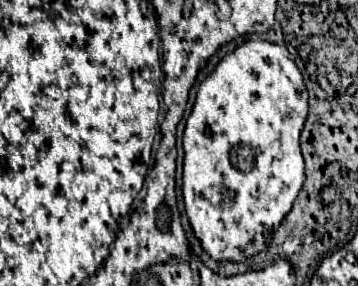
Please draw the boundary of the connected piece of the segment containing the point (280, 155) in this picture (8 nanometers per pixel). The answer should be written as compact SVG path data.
M246 41L244 45L240 45L234 53L226 55L218 67L210 73L210 77L206 77L196 93L196 103L192 107L192 113L186 121L186 131L184 131L184 185L182 185L182 193L184 193L184 203L186 203L186 215L190 219L190 225L196 233L196 237L200 239L204 251L216 259L216 261L246 261L248 257L260 253L268 241L272 239L272 233L278 229L278 225L282 223L282 219L288 215L288 211L292 209L294 199L298 197L298 193L304 187L306 181L306 171L304 171L304 157L302 157L302 149L300 149L300 133L304 129L306 123L306 113L308 113L308 91L302 79L300 69L294 63L294 57L288 53L286 47L282 45L274 45L268 41Z

